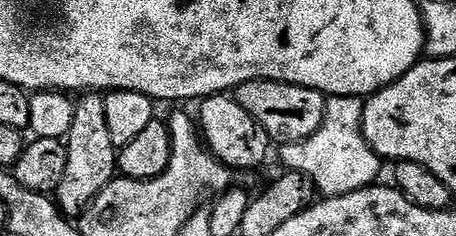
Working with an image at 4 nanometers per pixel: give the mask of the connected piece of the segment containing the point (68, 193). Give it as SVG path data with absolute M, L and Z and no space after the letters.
M84 93L76 99L74 125L66 140L68 144L68 164L62 185L54 193L61 211L68 217L79 217L92 203L92 200L110 185L118 175L118 148L110 141L110 128L106 126L106 105L104 95Z

